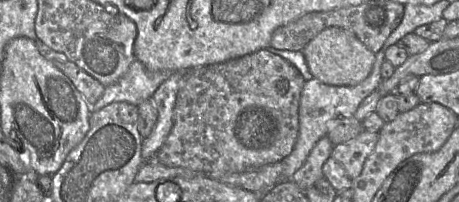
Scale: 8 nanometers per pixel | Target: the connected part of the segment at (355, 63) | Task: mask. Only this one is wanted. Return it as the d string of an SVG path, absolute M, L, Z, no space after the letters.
M339 27L321 31L302 50L314 78L334 86L355 86L365 80L374 65L375 54L354 33Z

